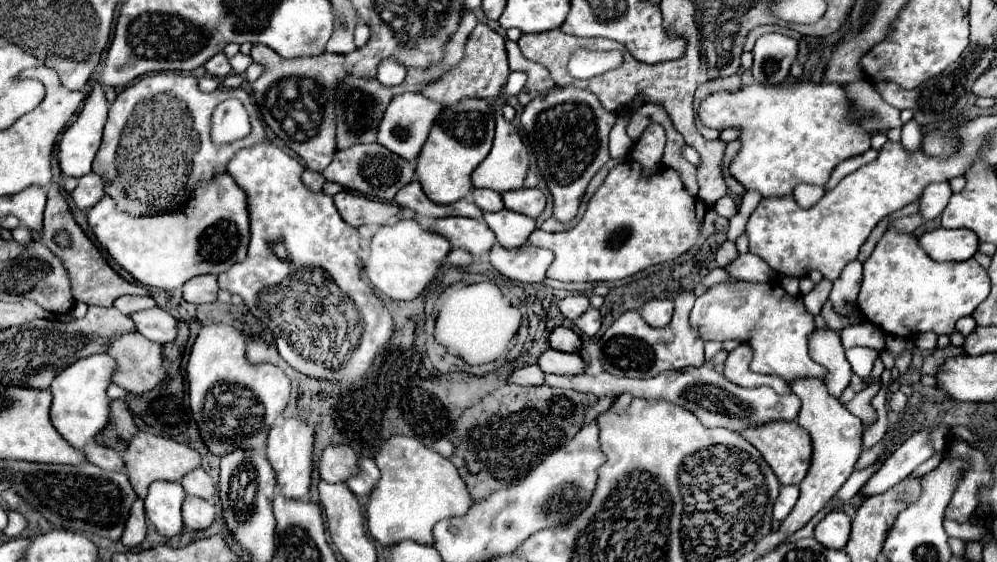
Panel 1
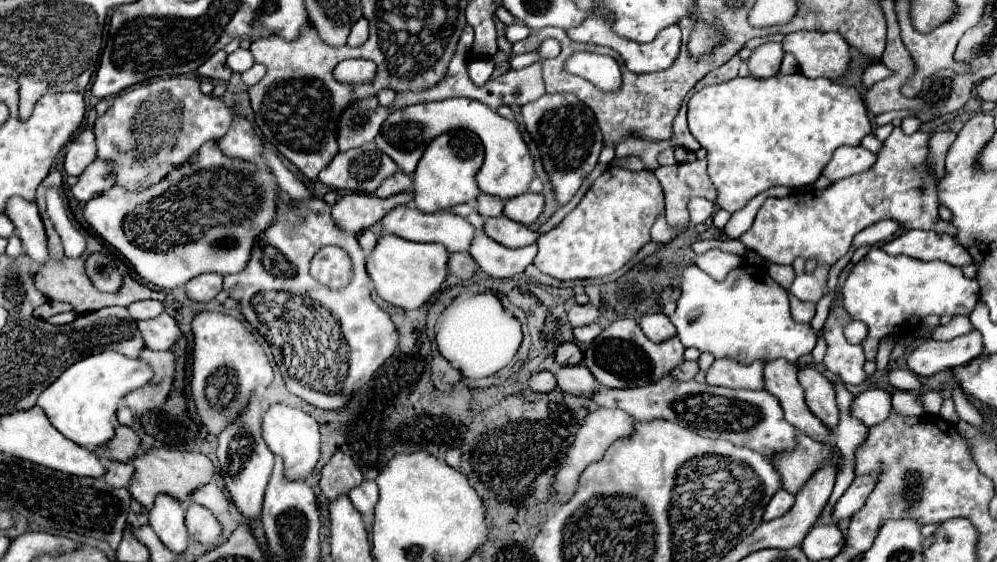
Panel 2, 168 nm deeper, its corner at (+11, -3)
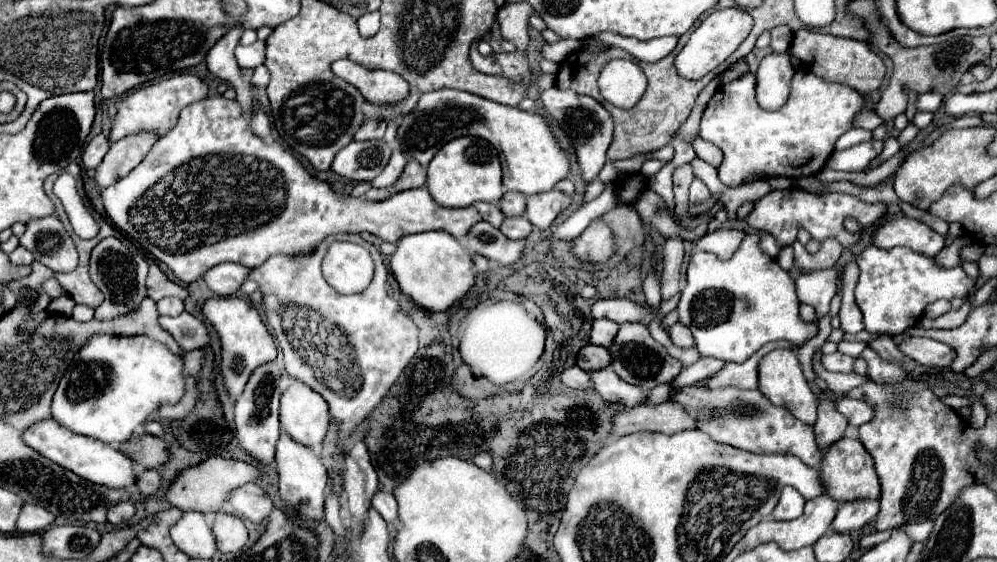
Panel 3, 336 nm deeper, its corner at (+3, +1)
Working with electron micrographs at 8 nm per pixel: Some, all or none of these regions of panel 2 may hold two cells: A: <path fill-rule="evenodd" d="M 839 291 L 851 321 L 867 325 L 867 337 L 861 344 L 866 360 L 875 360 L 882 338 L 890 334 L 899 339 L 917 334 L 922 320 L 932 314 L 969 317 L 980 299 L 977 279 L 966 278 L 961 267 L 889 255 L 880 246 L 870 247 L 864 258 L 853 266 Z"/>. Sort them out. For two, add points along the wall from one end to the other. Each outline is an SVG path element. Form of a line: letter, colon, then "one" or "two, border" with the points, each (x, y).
A: one

